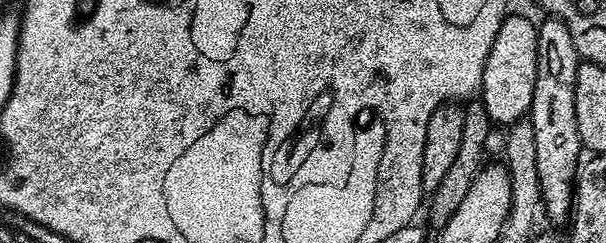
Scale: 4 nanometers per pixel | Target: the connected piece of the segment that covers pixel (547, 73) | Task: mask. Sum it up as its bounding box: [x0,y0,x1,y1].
[528,18,584,225]

